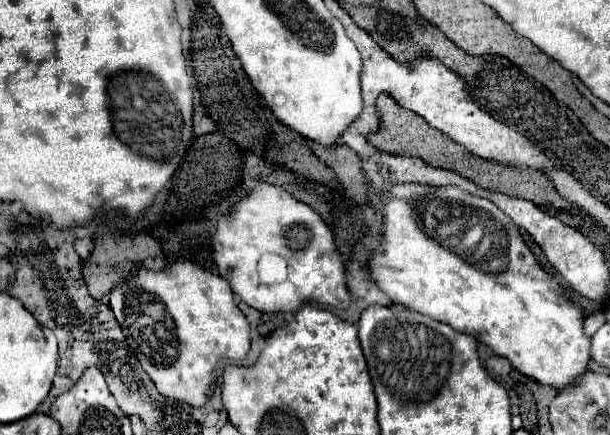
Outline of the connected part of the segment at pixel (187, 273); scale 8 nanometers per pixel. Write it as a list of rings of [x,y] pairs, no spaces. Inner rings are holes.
[[[177,258],[167,264],[167,270],[137,270],[127,282],[121,282],[109,294],[109,306],[123,328],[129,348],[135,352],[139,364],[155,382],[159,394],[185,402],[191,406],[203,406],[215,384],[215,370],[225,362],[243,360],[249,352],[249,324],[243,312],[233,300],[233,290],[227,280],[211,270],[187,262],[187,258]]]

